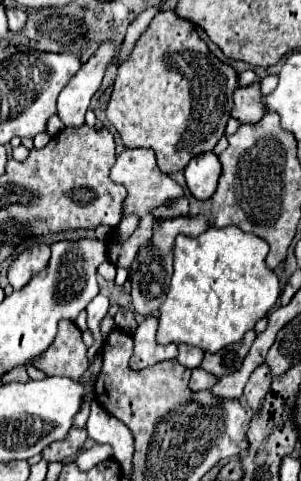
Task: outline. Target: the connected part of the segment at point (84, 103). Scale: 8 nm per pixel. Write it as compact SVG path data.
M103 43L99 51L87 63L83 63L83 67L59 93L57 115L65 123L65 127L81 127L85 123L85 111L89 109L89 101L101 85L105 65L113 57L113 53L115 43Z

